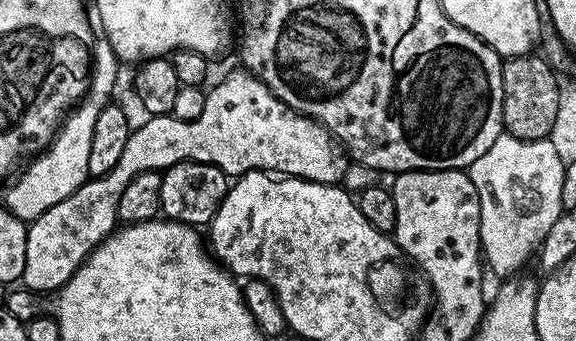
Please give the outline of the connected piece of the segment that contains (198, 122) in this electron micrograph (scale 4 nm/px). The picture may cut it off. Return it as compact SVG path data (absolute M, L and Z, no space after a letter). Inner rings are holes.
M244 69L233 71L218 87L209 91L201 112L194 119L176 119L176 114L155 115L146 118L142 127L134 126L127 137L127 145L119 162L113 166L111 173L98 175L85 180L71 197L63 197L59 205L51 205L47 213L28 224L27 233L27 261L23 261L23 273L20 282L24 290L30 293L56 293L61 286L70 279L79 269L79 265L88 255L103 242L112 231L117 230L119 220L117 210L119 201L123 197L123 189L139 177L139 173L148 171L164 172L166 167L174 167L177 163L210 163L215 165L225 175L240 177L248 171L267 171L279 175L294 175L307 181L337 185L345 178L345 170L349 167L350 160L345 154L345 148L338 145L326 127L316 123L308 115L300 115L291 109L263 81L249 74Z

